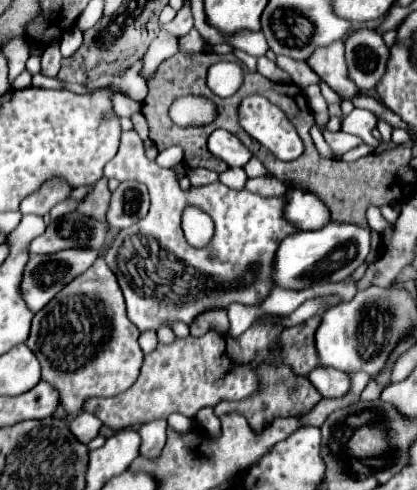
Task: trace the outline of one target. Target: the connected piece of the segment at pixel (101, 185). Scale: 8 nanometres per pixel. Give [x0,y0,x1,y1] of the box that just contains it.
[77,178,111,224]

